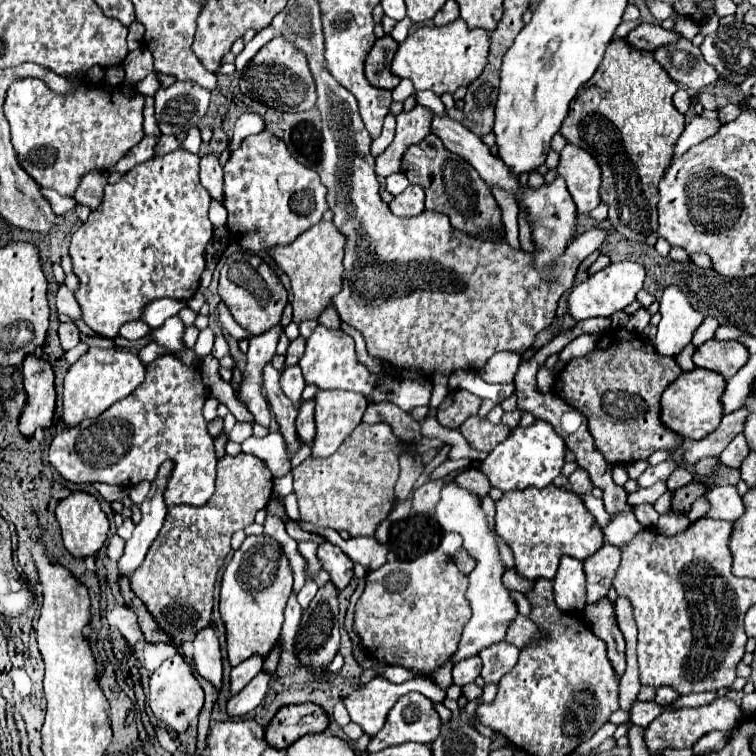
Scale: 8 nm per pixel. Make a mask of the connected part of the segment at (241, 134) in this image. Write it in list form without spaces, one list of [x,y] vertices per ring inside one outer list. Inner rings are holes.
[[[245,112],[237,122],[235,122],[235,130],[229,142],[229,150],[237,150],[241,146],[241,142],[251,136],[251,134],[259,134],[261,130],[265,130],[265,122],[261,116],[253,114],[253,112]]]

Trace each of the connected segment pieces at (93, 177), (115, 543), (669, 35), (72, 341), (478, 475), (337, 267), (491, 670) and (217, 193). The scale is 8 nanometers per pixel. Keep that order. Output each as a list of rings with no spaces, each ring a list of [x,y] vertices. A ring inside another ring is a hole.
[[[95,170],[95,172],[87,172],[85,178],[81,178],[79,188],[75,190],[73,198],[77,200],[77,204],[89,206],[91,210],[97,208],[97,204],[101,204],[101,192],[107,184],[107,172]]]
[[[113,536],[113,538],[111,538],[109,548],[107,548],[107,554],[109,554],[109,558],[111,558],[113,562],[117,562],[117,560],[121,558],[121,554],[123,554],[123,546],[125,546],[125,542],[123,542],[119,536]]]
[[[641,22],[637,28],[633,28],[625,36],[625,42],[639,50],[653,50],[653,48],[669,44],[669,40],[675,40],[675,38],[679,38],[679,34],[675,34],[673,30],[663,30],[661,26]]]
[[[59,324],[59,340],[61,348],[67,352],[69,348],[79,344],[79,330],[75,324]]]
[[[470,467],[472,469],[466,469],[461,472],[461,474],[457,474],[457,478],[455,478],[455,482],[457,482],[457,486],[461,486],[461,488],[465,488],[465,490],[471,490],[471,492],[475,492],[477,496],[485,496],[489,490],[491,490],[491,484],[483,474],[483,472],[479,468]]]
[[[319,222],[305,230],[297,240],[293,240],[287,246],[277,246],[267,250],[269,256],[275,260],[275,264],[289,276],[291,280],[291,292],[293,292],[293,322],[303,320],[317,320],[321,310],[329,306],[329,298],[335,296],[337,290],[341,290],[341,276],[343,276],[343,240],[341,232],[333,228],[331,222]]]
[[[501,642],[493,644],[493,648],[485,648],[485,652],[479,652],[479,656],[483,660],[481,678],[485,680],[485,684],[493,684],[499,682],[501,676],[513,670],[519,658],[519,650],[513,648],[513,644]]]
[[[215,154],[201,156],[199,178],[201,178],[201,184],[207,188],[207,192],[211,194],[211,198],[223,200],[223,168]]]

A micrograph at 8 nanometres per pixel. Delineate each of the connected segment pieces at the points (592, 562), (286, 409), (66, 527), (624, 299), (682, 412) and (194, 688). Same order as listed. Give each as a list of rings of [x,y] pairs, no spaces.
[[[605,544],[599,552],[585,560],[585,576],[587,576],[587,602],[595,604],[607,596],[613,580],[613,572],[621,562],[621,552],[617,546]]]
[[[267,364],[265,366],[265,382],[263,382],[263,388],[267,392],[267,402],[271,406],[271,412],[279,424],[279,430],[285,438],[285,444],[287,444],[287,452],[289,456],[293,456],[297,452],[297,448],[301,446],[301,442],[297,440],[297,434],[295,434],[295,416],[297,416],[297,408],[295,404],[281,392],[279,384],[279,372]]]
[[[71,492],[65,500],[59,502],[55,510],[55,518],[61,528],[61,540],[65,550],[75,556],[75,558],[87,558],[97,554],[97,550],[105,544],[107,532],[109,532],[109,522],[105,512],[101,510],[97,498],[93,498],[87,492]]]
[[[617,262],[609,264],[601,272],[589,276],[585,282],[577,284],[571,294],[567,296],[567,312],[575,320],[587,320],[595,316],[611,316],[617,310],[623,310],[627,304],[631,304],[637,296],[637,292],[643,288],[645,280],[645,268],[637,262]]]
[[[691,370],[683,372],[675,382],[669,384],[669,388],[661,396],[661,422],[681,438],[691,438],[691,440],[701,440],[717,424],[721,422],[721,392],[725,390],[725,380],[721,374],[709,372],[709,370]]]
[[[177,654],[173,658],[167,658],[151,676],[149,708],[155,714],[155,718],[159,718],[169,728],[173,728],[175,732],[181,734],[189,728],[189,722],[199,716],[201,706],[203,706],[203,688],[199,686],[191,668],[185,664],[183,656]]]

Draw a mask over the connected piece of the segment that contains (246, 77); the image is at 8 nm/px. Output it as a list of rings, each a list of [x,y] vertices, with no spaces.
[[[275,36],[251,58],[239,80],[239,90],[251,100],[275,108],[279,112],[311,110],[317,100],[313,76],[309,72],[305,54],[299,48],[295,48],[291,42],[287,42],[283,36]]]

